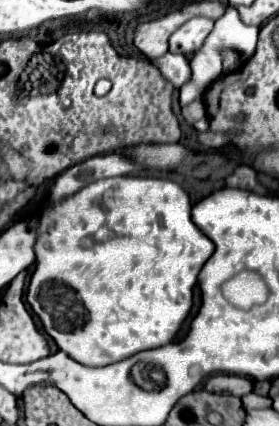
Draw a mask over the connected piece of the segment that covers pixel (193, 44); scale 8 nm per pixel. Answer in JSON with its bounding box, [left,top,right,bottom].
[170,16,214,56]

